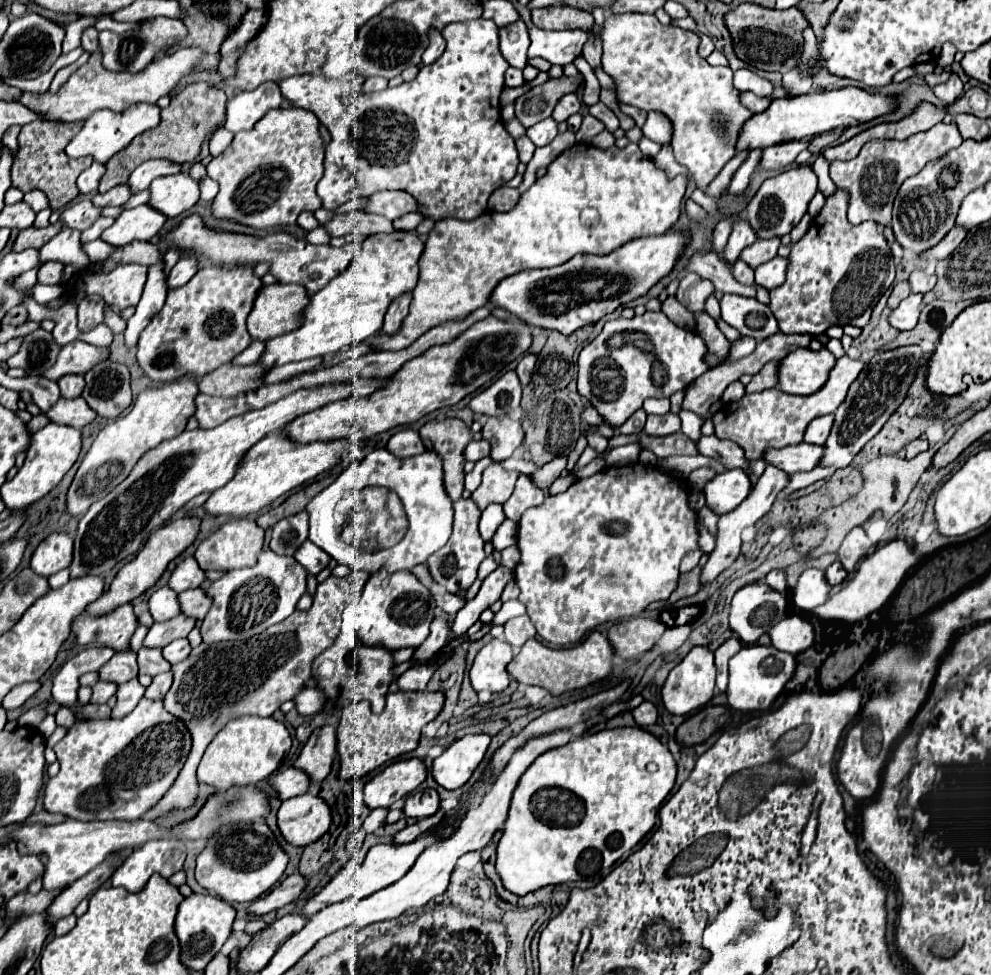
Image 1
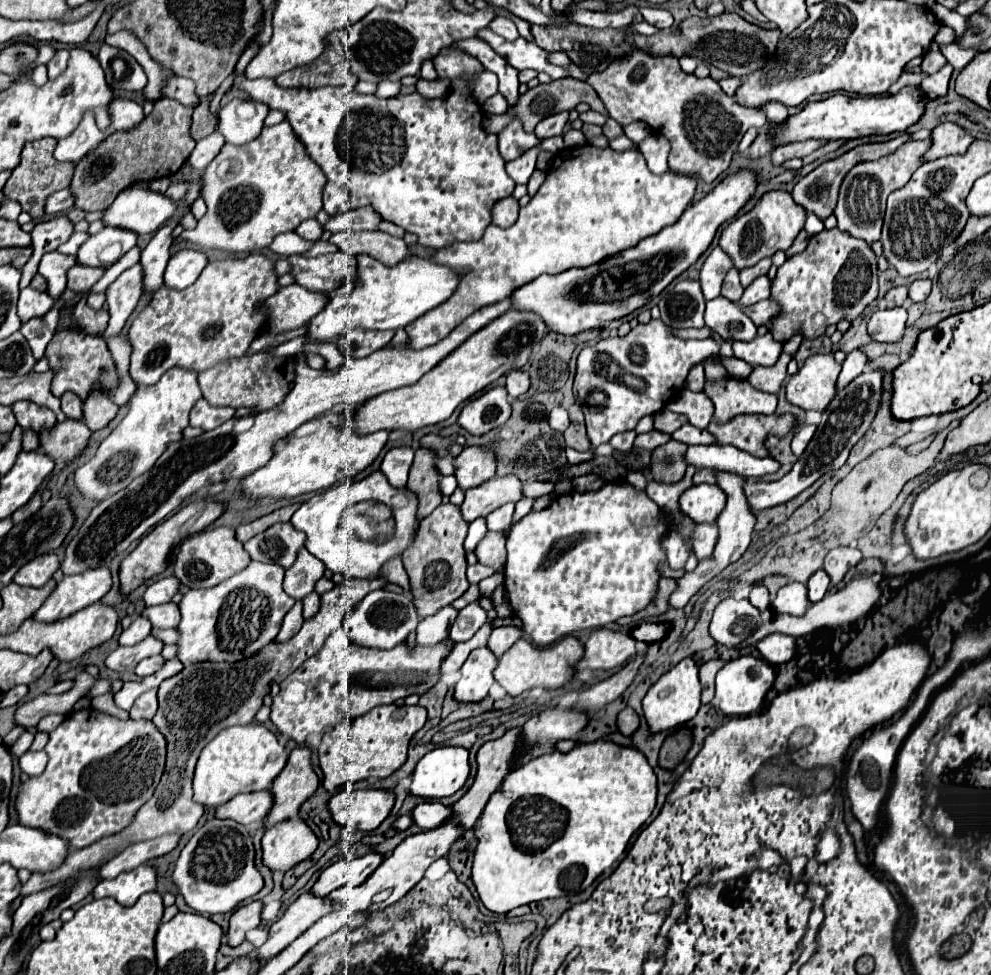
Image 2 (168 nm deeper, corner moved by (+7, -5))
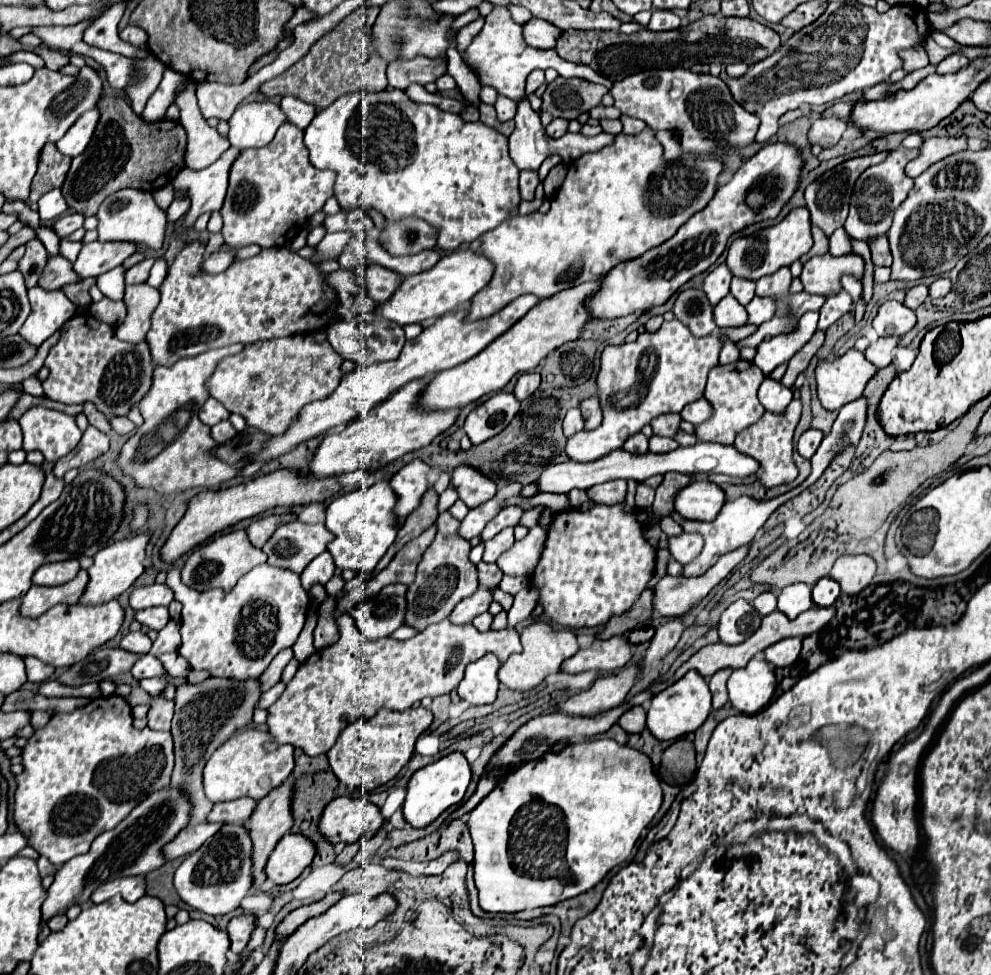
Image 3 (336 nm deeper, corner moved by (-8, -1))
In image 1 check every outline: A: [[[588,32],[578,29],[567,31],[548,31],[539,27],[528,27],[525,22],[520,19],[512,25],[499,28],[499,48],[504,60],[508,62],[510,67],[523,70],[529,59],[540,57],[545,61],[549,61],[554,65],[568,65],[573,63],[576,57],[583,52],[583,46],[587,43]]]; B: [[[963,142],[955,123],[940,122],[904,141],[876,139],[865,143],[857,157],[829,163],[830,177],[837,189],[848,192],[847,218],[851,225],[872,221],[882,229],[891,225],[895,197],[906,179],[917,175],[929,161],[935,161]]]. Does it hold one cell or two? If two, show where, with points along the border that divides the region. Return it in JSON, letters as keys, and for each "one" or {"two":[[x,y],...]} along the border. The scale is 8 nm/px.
{"A":{"two":[[528,29],[526,55],[529,58]]},"B":"one"}

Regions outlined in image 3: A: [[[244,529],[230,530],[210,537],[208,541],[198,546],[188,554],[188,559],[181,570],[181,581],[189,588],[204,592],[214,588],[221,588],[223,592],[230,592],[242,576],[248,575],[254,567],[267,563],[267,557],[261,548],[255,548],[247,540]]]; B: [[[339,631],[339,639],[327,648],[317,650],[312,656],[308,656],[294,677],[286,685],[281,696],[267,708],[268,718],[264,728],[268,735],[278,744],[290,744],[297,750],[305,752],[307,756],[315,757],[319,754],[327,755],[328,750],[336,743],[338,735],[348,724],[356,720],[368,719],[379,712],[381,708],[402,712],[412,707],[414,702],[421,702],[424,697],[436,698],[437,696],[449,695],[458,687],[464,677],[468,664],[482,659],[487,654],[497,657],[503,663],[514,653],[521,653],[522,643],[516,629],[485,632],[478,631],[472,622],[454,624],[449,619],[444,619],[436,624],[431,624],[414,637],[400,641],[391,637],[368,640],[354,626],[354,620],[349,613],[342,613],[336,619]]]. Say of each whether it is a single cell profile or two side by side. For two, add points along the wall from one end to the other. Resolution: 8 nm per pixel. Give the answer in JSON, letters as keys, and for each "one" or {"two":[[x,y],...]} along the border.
{"A":"one","B":"one"}

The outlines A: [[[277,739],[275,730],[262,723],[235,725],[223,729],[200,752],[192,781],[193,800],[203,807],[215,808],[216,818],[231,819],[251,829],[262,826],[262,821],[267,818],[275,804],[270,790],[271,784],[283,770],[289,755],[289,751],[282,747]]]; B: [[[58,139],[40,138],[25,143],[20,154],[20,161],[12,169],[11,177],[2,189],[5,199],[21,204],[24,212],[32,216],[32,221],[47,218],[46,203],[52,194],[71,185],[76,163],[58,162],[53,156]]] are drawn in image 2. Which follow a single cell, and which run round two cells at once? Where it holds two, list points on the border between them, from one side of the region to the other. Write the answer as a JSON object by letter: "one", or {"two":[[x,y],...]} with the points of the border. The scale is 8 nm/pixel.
{"A":{"two":[[269,788],[264,787],[237,794],[215,808]]},"B":"one"}

